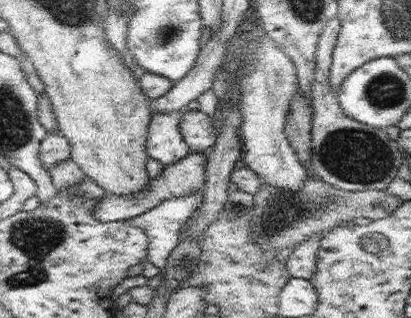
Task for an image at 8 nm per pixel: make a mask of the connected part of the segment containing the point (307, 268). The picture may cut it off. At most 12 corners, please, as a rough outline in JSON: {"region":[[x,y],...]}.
{"region":[[321,235],[299,243],[287,260],[293,278],[310,281]]}

